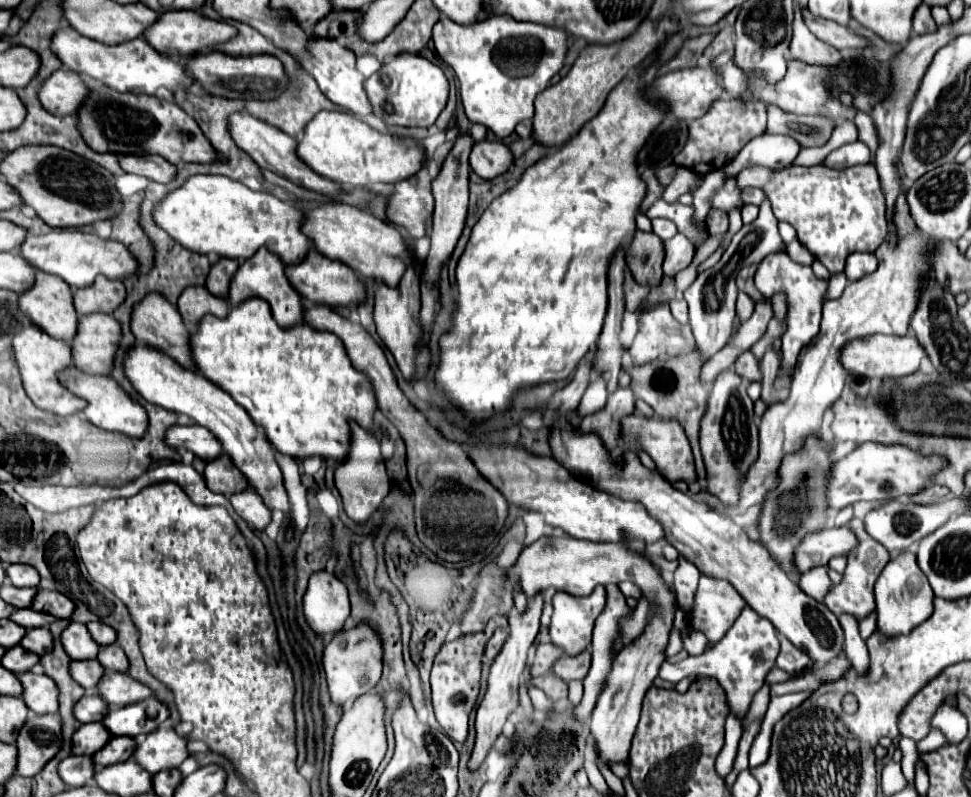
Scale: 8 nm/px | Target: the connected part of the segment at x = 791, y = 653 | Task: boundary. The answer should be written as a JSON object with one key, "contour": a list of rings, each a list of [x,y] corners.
{"contour":[[[787,639],[781,643],[781,653],[777,657],[777,667],[787,671],[789,675],[803,673],[805,667],[813,667],[813,661],[807,657],[807,653],[799,651],[795,645],[791,645]]]}

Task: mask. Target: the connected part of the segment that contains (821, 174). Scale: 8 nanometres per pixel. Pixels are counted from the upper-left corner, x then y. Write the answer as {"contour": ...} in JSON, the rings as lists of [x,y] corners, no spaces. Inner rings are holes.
{"contour":[[[751,165],[737,175],[739,187],[759,187],[765,191],[771,209],[779,221],[795,227],[797,239],[837,275],[845,269],[845,259],[853,251],[875,251],[887,233],[885,201],[879,189],[879,177],[873,165],[855,165],[835,171],[825,165],[789,167],[775,171],[763,165]]]}

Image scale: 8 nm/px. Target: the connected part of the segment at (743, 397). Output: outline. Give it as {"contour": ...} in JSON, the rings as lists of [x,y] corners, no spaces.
{"contour":[[[727,369],[717,375],[711,395],[709,407],[701,425],[701,453],[707,467],[707,491],[719,497],[723,503],[735,505],[739,497],[735,497],[735,481],[743,475],[743,469],[751,465],[755,453],[759,449],[759,431],[753,415],[753,401],[747,395],[747,381],[737,375],[733,369]]]}

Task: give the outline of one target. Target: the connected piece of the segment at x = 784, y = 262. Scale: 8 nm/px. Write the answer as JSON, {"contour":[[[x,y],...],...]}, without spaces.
{"contour":[[[771,253],[771,255],[767,255],[761,261],[761,265],[759,265],[757,273],[755,273],[755,287],[767,299],[771,299],[773,293],[777,293],[777,291],[787,293],[787,301],[789,301],[787,303],[789,305],[789,313],[787,313],[789,315],[789,329],[787,329],[787,333],[781,339],[781,349],[783,349],[781,371],[785,375],[791,375],[791,371],[795,369],[799,351],[811,341],[811,337],[815,337],[815,333],[819,333],[821,305],[823,305],[823,297],[825,297],[825,291],[827,291],[827,283],[815,279],[811,267],[795,263],[787,253]]]}

